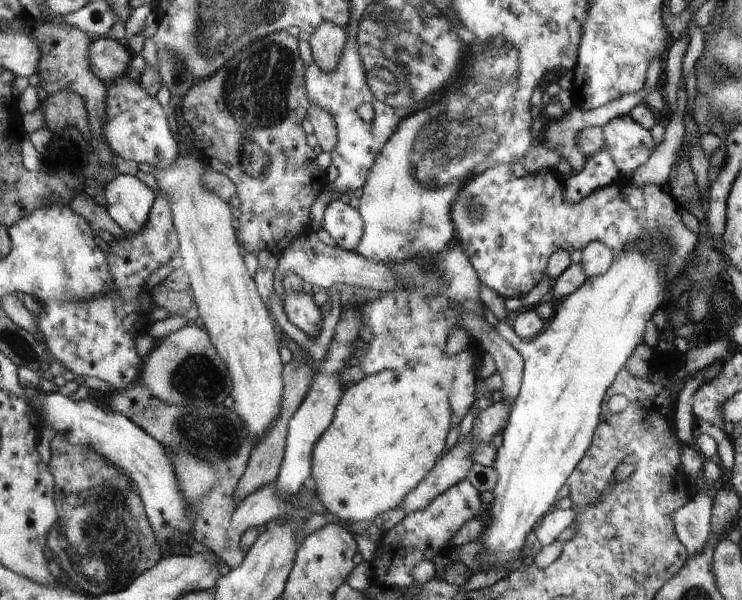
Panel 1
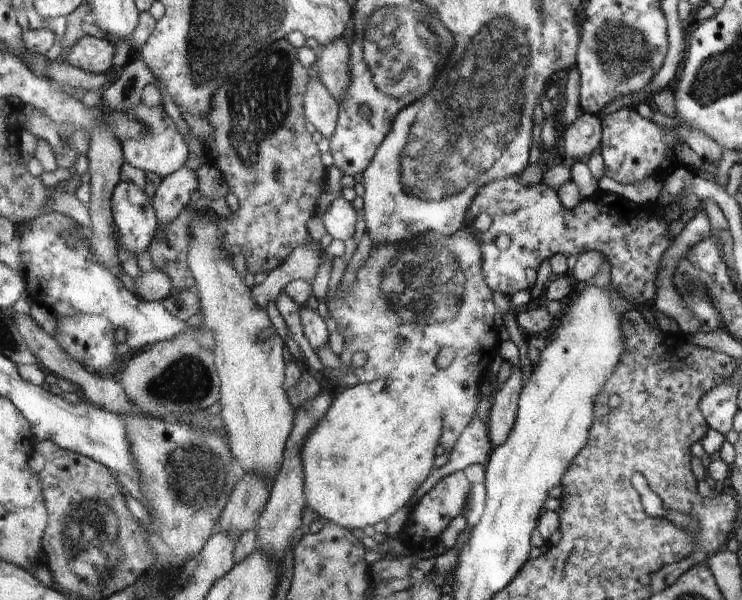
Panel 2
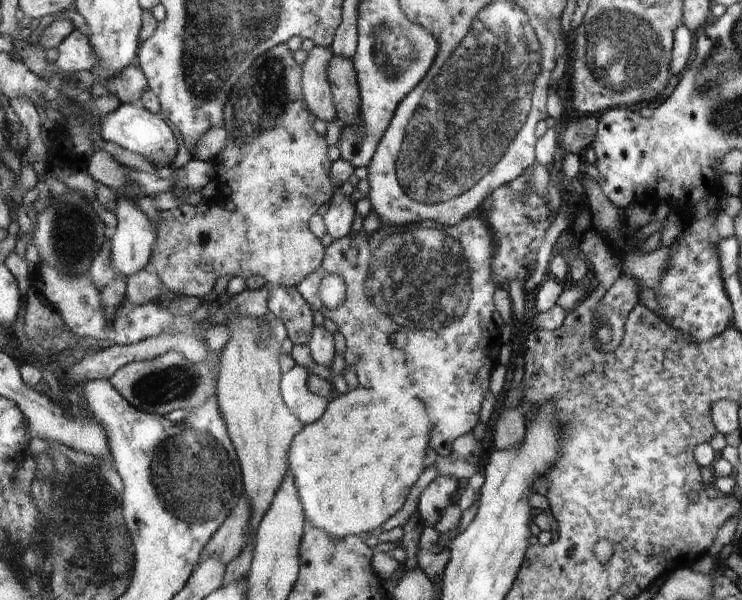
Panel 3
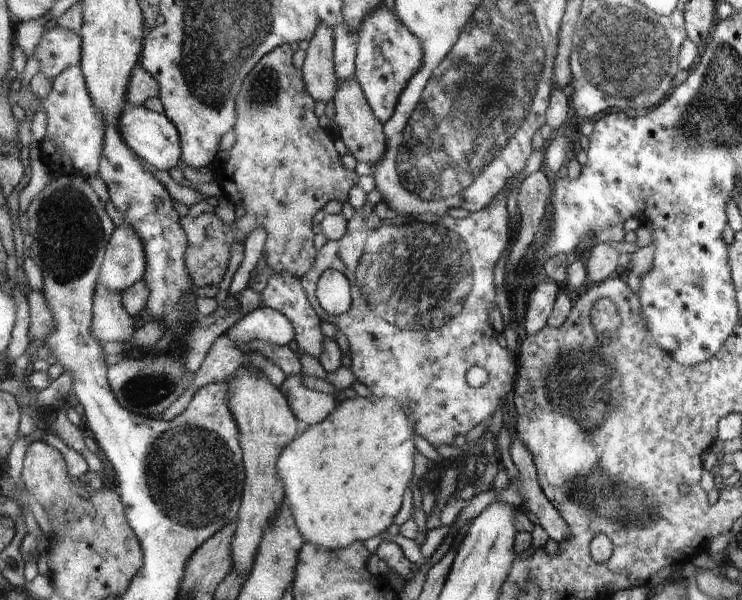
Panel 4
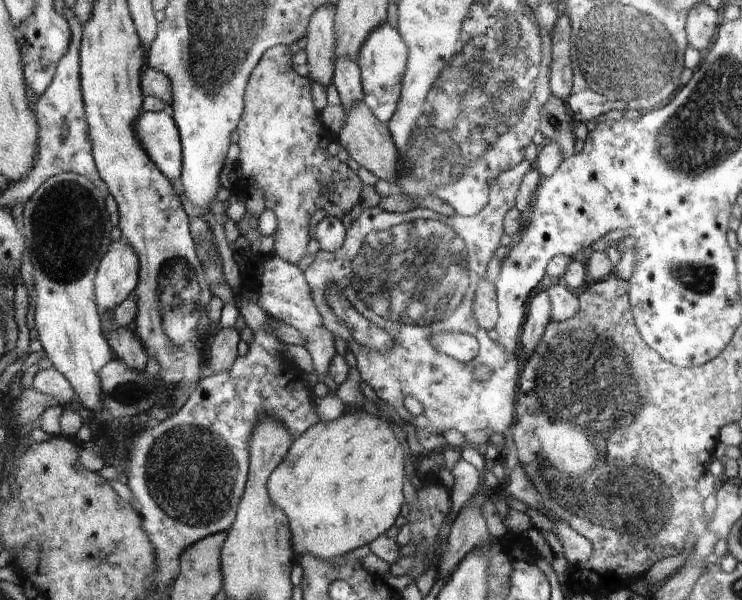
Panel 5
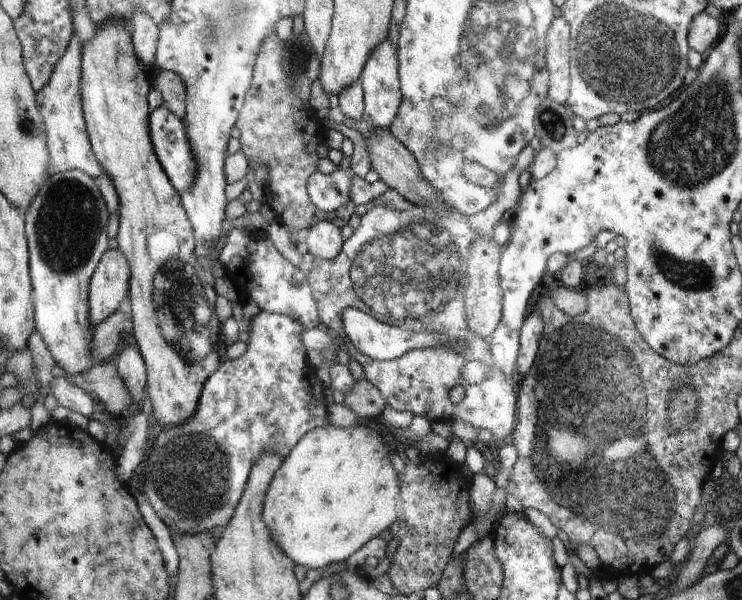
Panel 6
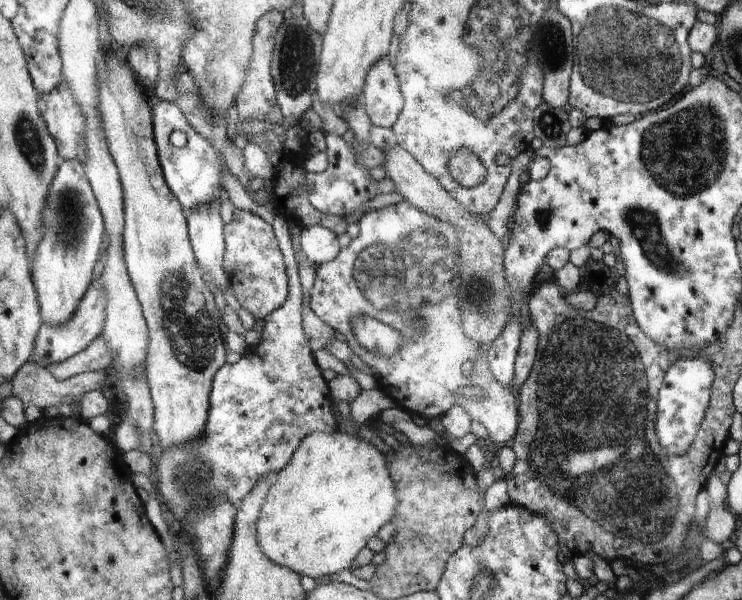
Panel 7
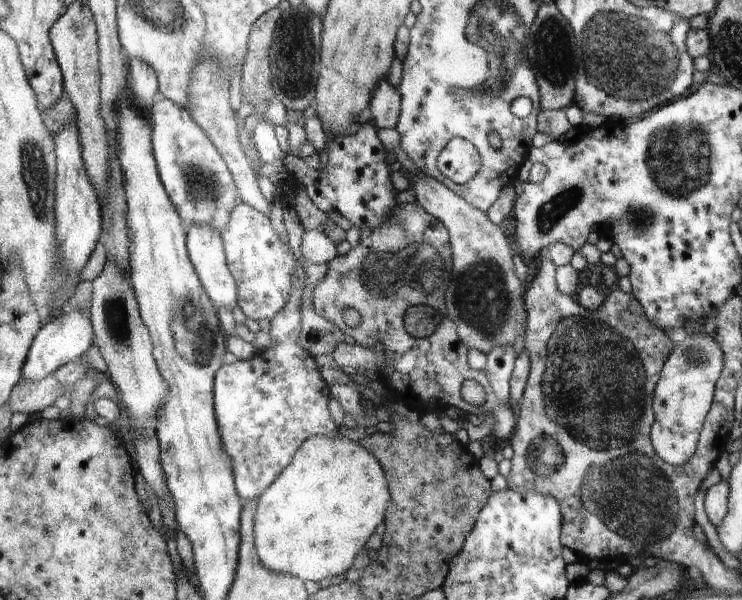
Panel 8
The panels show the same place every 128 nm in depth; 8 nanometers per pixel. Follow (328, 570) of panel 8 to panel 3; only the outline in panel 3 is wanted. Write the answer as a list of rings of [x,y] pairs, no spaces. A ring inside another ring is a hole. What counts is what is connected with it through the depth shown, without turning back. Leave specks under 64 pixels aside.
[[[402,385],[396,387],[396,392],[380,393],[377,389],[358,386],[345,394],[335,393],[324,414],[316,422],[303,425],[287,456],[310,526],[344,538],[348,534],[371,534],[374,528],[384,524],[402,508],[406,492],[426,468],[424,454],[426,442],[431,442],[431,432],[432,420],[426,404]]]

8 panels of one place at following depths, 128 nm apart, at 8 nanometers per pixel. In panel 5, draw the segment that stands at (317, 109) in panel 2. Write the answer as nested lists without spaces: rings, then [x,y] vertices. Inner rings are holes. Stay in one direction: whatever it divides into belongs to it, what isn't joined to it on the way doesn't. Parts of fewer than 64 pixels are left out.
[[[335,4],[320,7],[307,27],[308,46],[305,52],[309,63],[309,79],[324,87],[334,83],[335,73]]]

